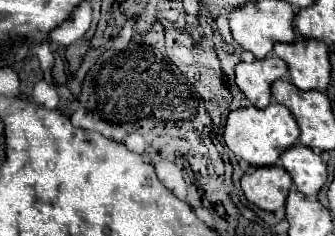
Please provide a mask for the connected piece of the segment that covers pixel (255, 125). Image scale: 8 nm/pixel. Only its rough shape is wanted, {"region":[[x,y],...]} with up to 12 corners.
{"region":[[288,108],[228,114],[226,146],[254,168],[274,166],[298,142]]}

